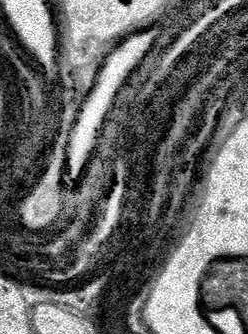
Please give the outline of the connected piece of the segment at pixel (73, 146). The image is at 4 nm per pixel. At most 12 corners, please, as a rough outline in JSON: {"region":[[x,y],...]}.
{"region":[[144,28],[108,54],[71,129],[67,156],[95,153],[107,114],[159,34]]}

